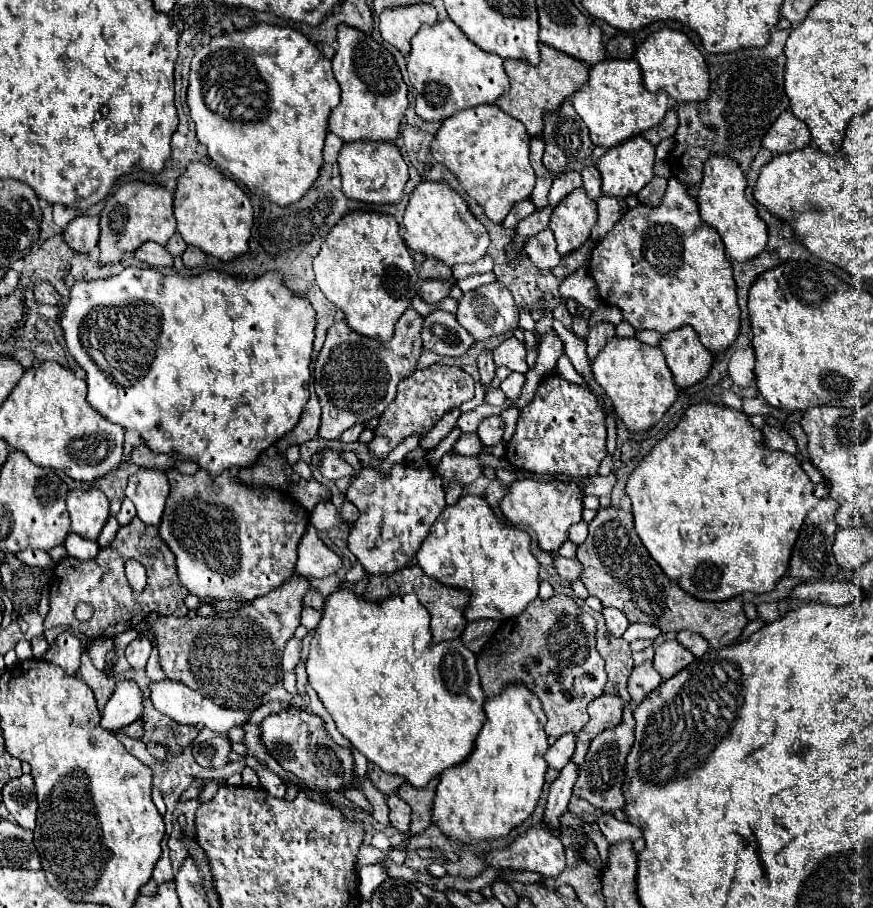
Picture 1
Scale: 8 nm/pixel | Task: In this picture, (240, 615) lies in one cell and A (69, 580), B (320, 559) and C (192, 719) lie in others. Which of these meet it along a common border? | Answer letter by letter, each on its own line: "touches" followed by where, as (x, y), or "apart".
A: touches (174, 615)
B: touches (301, 575)
C: touches (207, 697)

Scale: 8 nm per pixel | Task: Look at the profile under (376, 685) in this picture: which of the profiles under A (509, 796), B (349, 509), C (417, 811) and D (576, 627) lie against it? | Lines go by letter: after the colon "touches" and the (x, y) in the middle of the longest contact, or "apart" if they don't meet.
A: touches (474, 739)
B: apart
C: touches (422, 786)
D: touches (479, 677)

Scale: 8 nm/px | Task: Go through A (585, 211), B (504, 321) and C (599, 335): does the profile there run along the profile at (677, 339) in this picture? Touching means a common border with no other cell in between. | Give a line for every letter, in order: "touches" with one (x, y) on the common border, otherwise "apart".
A: apart
B: apart
C: apart

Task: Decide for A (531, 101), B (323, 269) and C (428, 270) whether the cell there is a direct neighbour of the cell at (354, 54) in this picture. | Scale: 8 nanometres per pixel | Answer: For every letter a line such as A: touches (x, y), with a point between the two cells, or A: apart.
A: apart
B: apart
C: apart

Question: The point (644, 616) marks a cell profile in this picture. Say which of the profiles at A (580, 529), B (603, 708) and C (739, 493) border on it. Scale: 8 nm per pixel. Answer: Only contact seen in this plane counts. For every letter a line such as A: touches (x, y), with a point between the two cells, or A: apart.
A: touches (586, 536)
B: apart
C: touches (664, 570)

